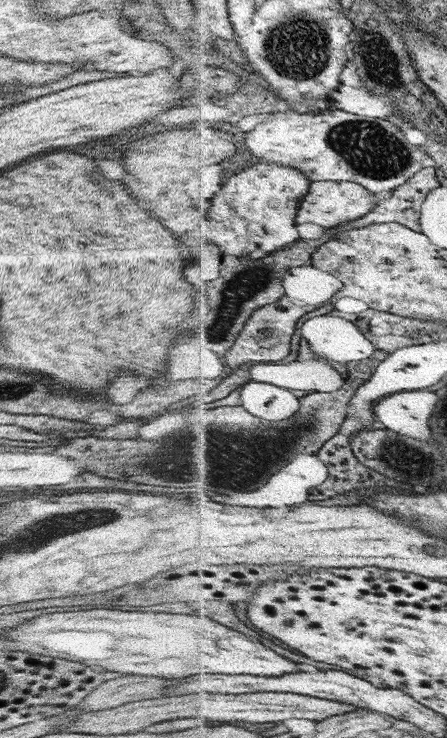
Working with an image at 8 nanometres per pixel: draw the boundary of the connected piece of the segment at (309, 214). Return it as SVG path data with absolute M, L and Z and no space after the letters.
M332 180L313 181L310 194L301 204L298 224L314 223L328 230L334 229L340 227L342 222L348 222L348 220L357 221L359 218L365 217L380 203L382 203L382 200L378 196L370 192L366 186L356 182L348 180L344 180L344 182Z

